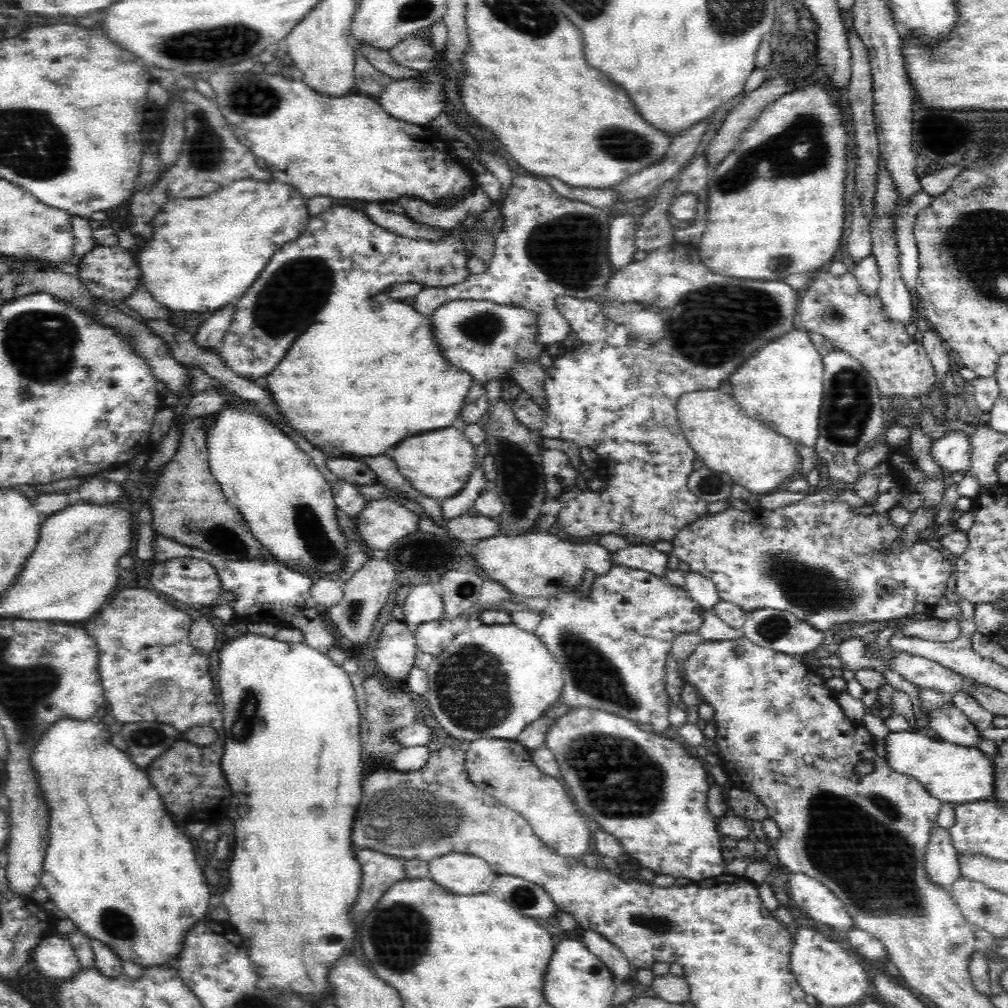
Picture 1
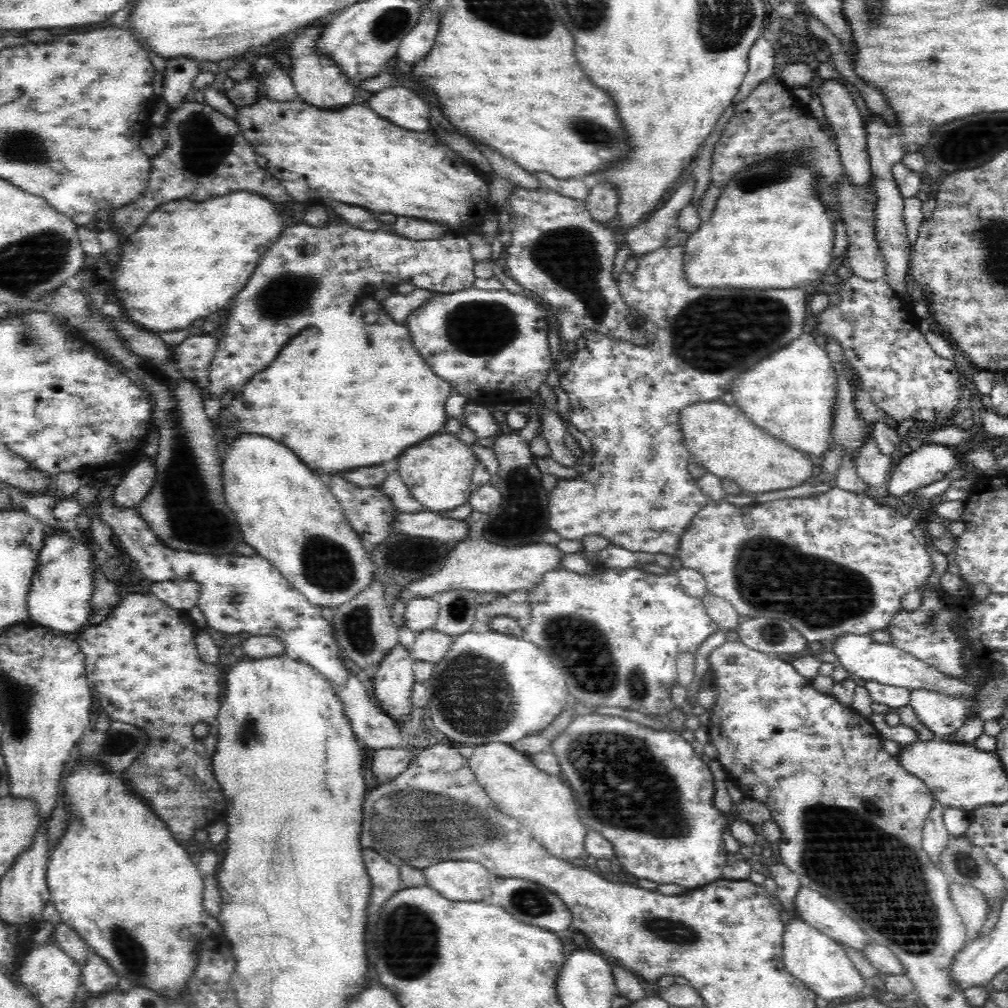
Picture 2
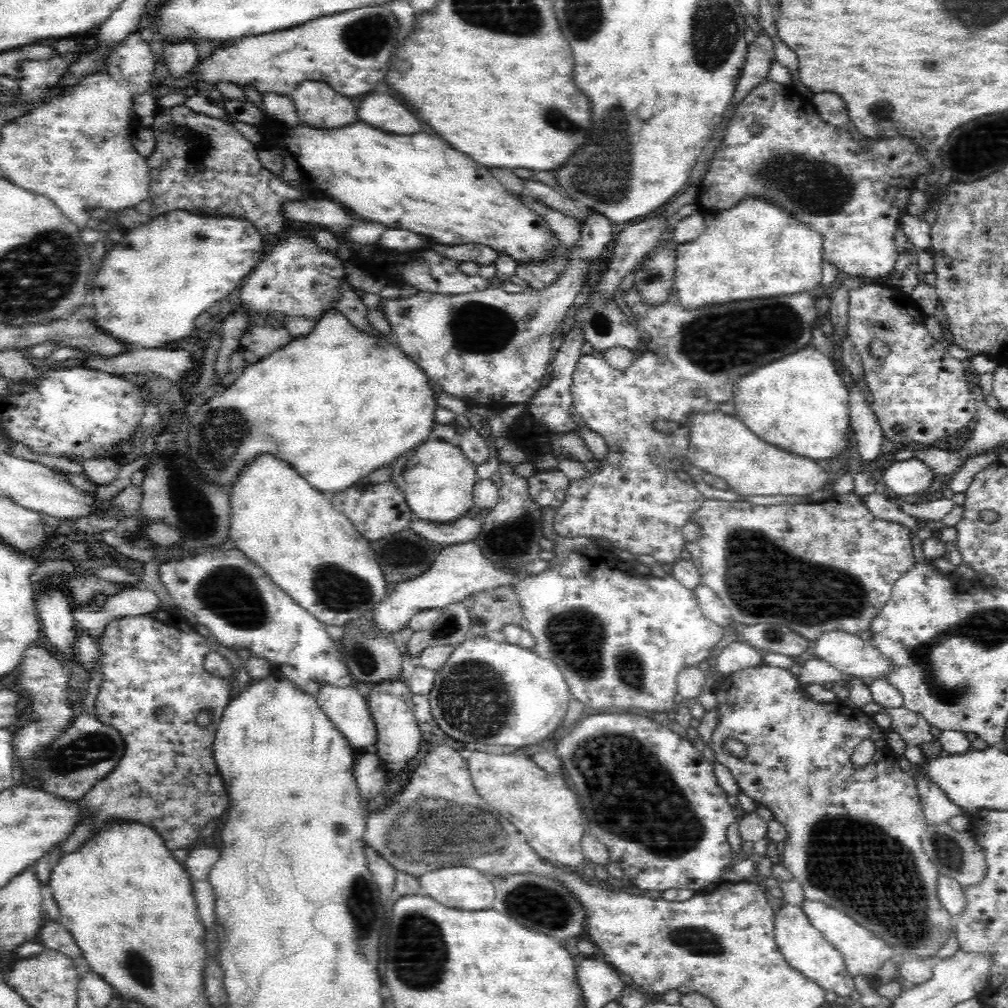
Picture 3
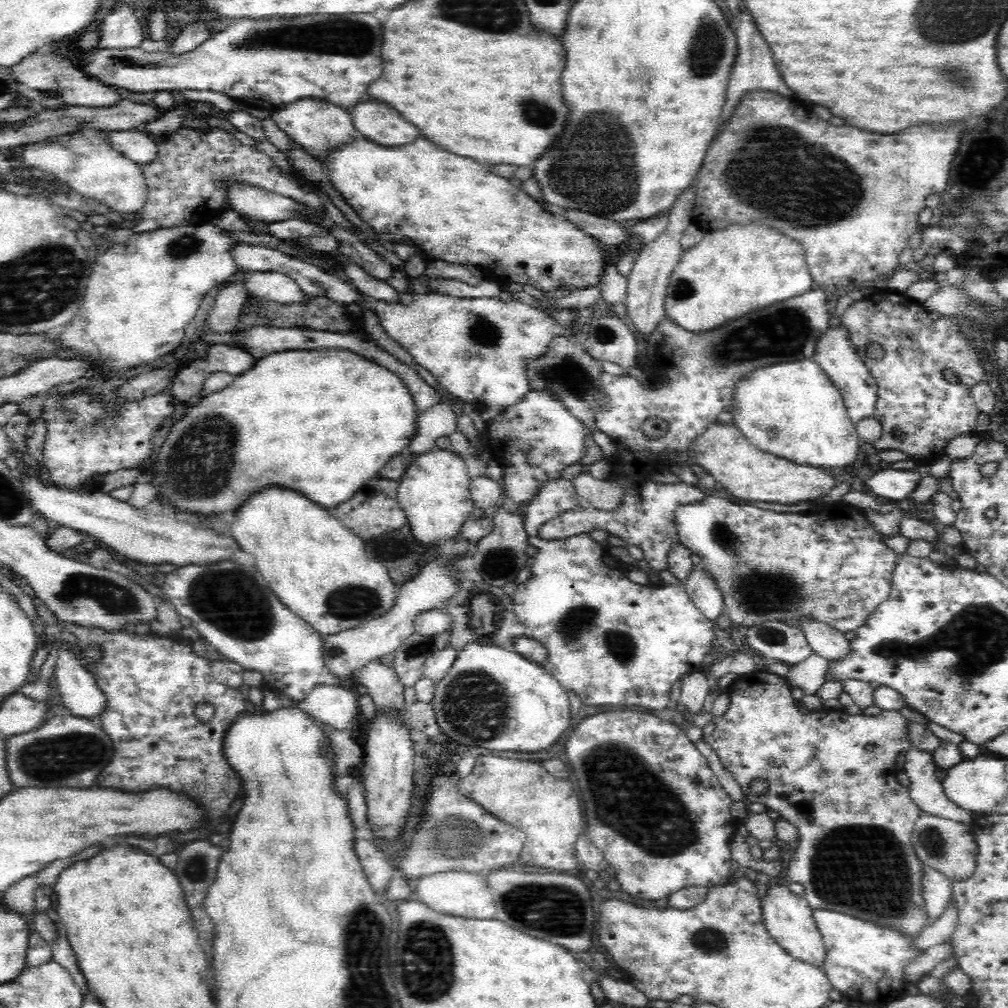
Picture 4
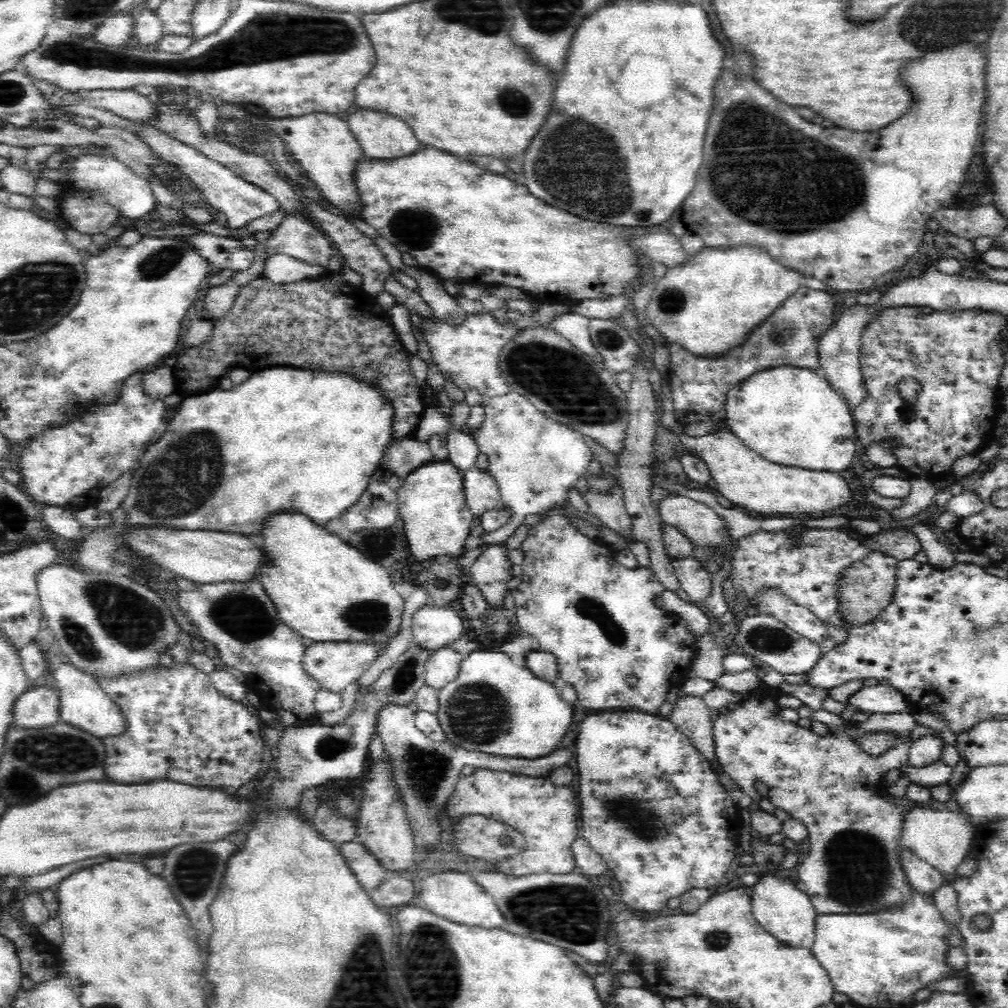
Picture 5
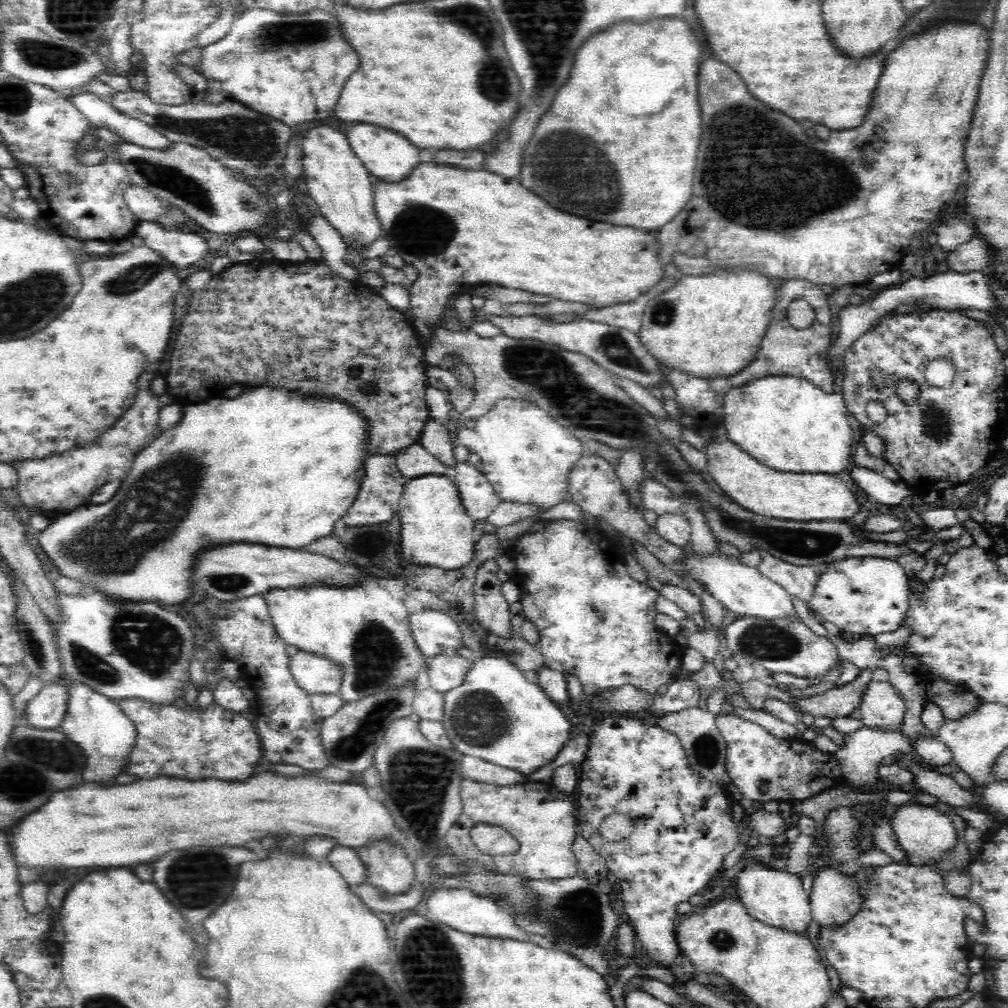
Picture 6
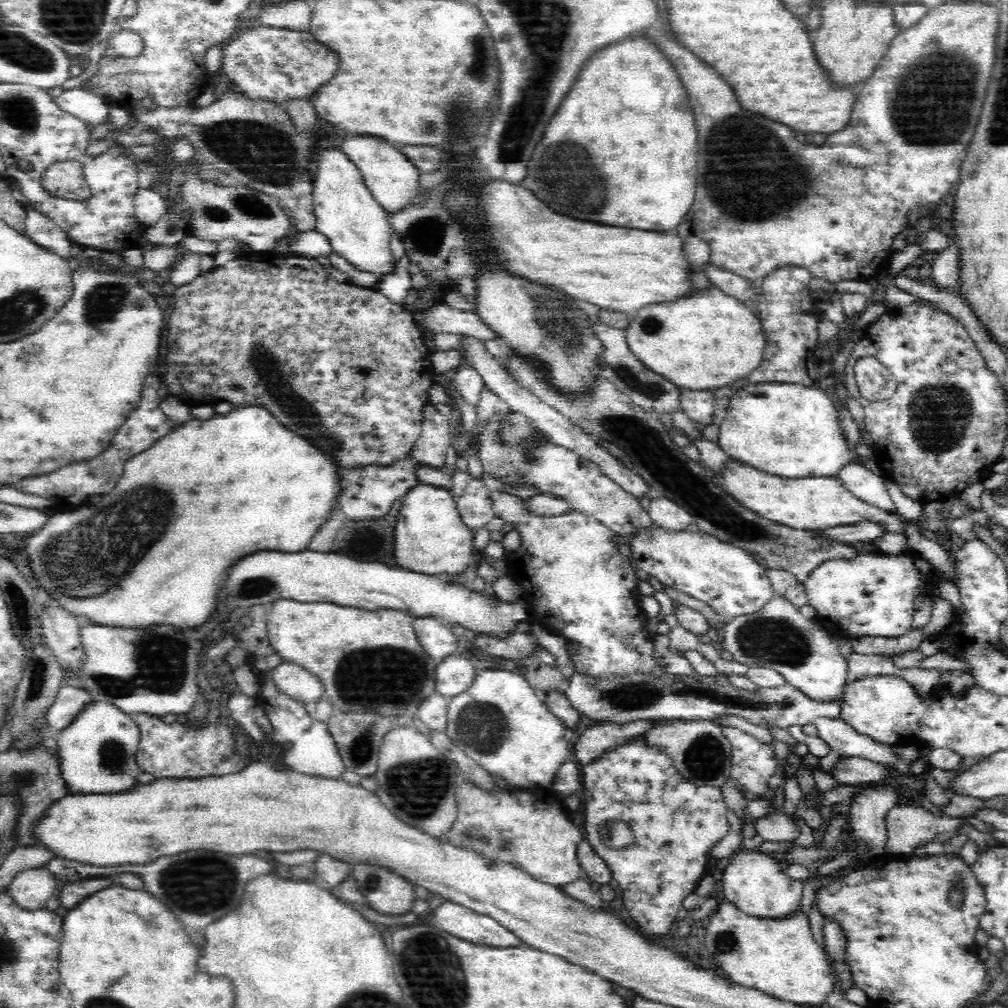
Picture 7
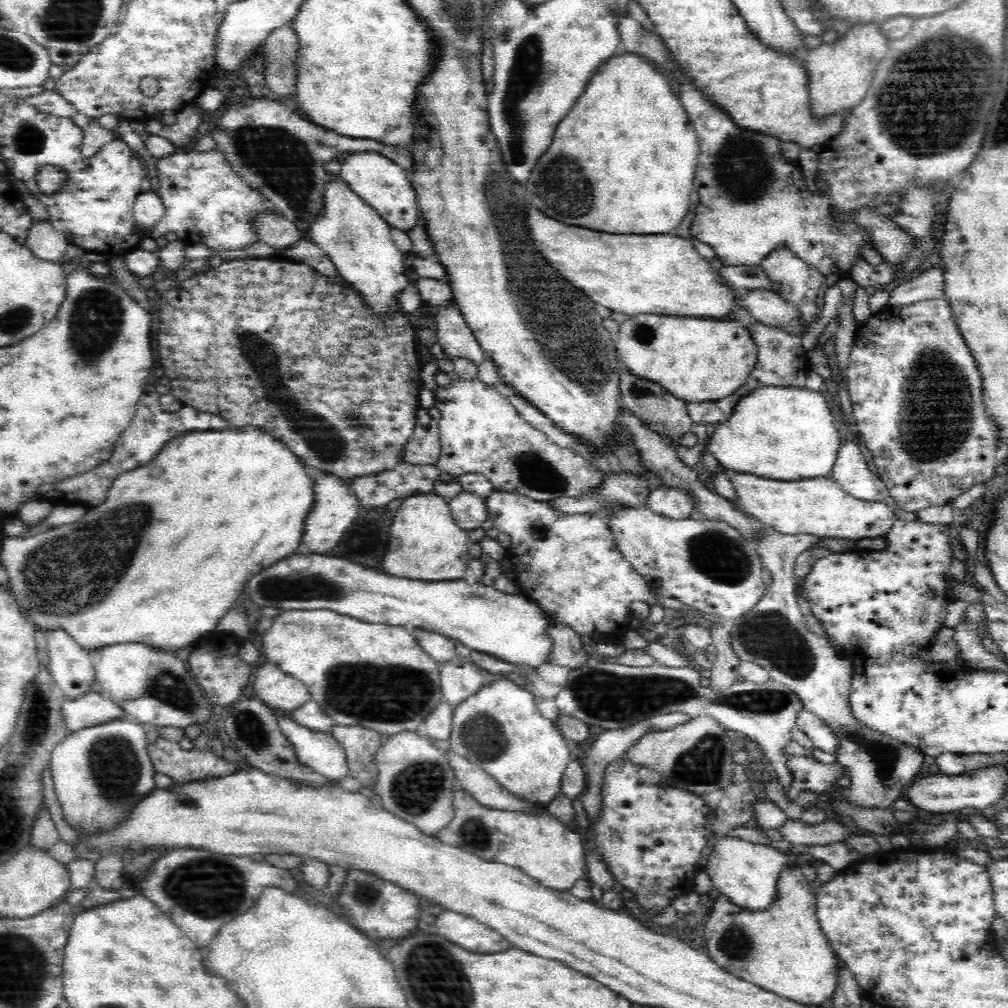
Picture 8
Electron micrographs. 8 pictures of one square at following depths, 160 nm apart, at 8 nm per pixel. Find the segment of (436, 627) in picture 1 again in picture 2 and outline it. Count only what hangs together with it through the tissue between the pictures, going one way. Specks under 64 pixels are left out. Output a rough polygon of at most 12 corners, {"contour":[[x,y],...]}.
{"contour":[[399,627],[402,644],[416,661],[433,665],[445,658],[455,637],[438,629],[414,632],[406,640]]}

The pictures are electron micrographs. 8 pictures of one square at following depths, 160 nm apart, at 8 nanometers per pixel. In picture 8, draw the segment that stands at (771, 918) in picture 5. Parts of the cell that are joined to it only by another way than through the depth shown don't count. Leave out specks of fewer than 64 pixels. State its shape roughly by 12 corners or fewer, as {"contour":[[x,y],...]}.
{"contour":[[724,836],[710,852],[713,887],[747,910],[776,899],[789,853]]}

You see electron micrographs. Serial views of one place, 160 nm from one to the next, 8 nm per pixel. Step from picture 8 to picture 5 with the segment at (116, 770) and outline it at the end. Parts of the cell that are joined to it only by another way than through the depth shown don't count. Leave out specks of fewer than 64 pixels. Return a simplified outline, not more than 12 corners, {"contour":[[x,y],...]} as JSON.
{"contour":[[69,664],[51,672],[60,722],[104,738],[127,718],[94,676]]}

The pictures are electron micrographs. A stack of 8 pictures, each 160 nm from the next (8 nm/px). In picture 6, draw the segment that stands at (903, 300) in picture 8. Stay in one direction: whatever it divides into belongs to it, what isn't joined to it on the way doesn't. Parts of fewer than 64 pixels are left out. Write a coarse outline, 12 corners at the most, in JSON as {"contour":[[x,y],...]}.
{"contour":[[973,238],[948,251],[948,270],[981,272],[991,264],[986,244]]}

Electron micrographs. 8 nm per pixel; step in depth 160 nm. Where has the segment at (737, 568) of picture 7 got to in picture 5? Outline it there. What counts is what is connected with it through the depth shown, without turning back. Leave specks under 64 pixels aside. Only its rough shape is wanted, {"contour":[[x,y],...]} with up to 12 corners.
{"contour":[[766,587],[758,600],[768,615],[818,643],[829,636],[811,610],[780,587]]}

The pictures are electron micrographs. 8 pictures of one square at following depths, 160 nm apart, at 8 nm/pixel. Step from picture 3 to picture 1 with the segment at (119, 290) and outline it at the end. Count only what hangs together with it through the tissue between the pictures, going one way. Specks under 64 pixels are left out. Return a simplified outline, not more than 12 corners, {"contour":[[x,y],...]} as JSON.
{"contour":[[284,182],[165,202],[138,262],[178,312],[216,311],[311,219]]}

